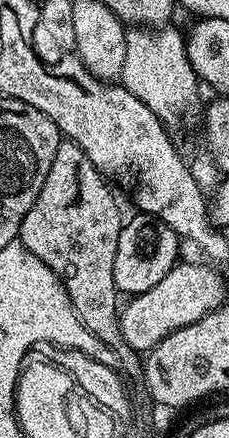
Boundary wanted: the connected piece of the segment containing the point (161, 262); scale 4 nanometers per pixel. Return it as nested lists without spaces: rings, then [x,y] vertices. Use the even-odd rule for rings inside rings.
[[[135,212],[134,218],[127,220],[123,224],[120,231],[120,243],[116,243],[116,264],[112,266],[112,279],[116,279],[116,287],[119,294],[133,295],[135,293],[143,293],[152,287],[156,287],[156,283],[160,283],[160,279],[164,279],[164,275],[168,275],[168,271],[172,271],[172,267],[179,264],[178,244],[180,238],[177,233],[172,231],[172,227],[168,227],[158,217],[153,217],[147,213]]]

